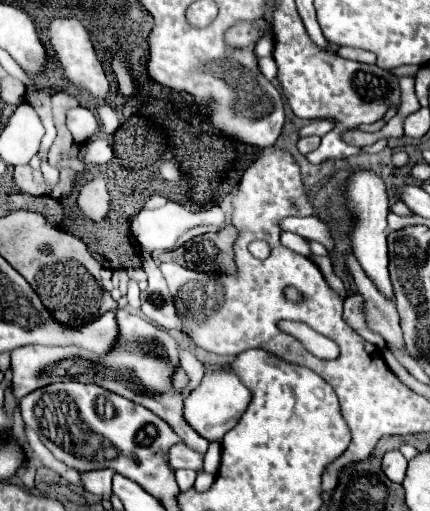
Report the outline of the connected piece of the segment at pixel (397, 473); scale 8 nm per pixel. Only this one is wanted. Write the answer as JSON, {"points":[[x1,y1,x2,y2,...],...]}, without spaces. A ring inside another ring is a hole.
{"points":[[400,450,388,452,382,460,382,470,392,482,402,482,406,476,406,468,408,468,408,460,400,454]]}

